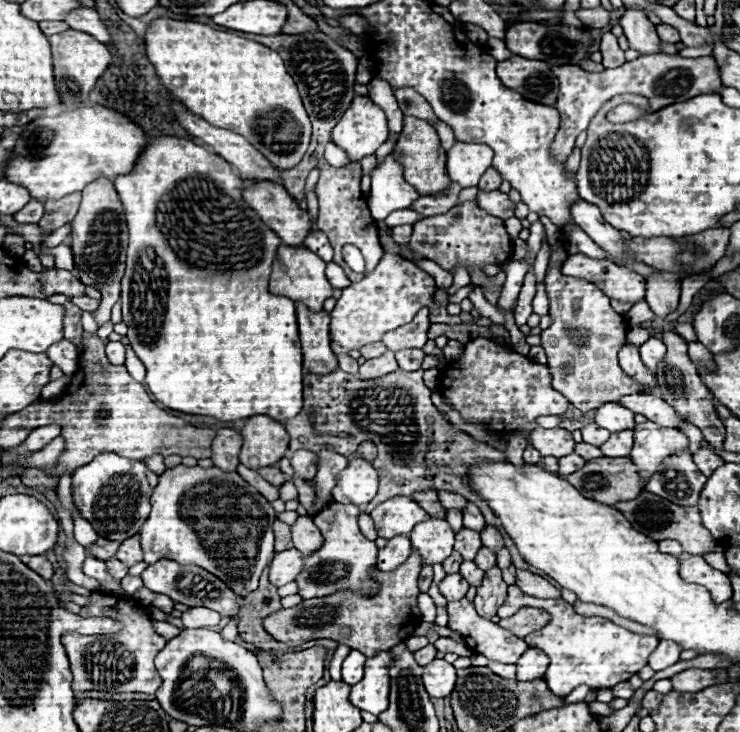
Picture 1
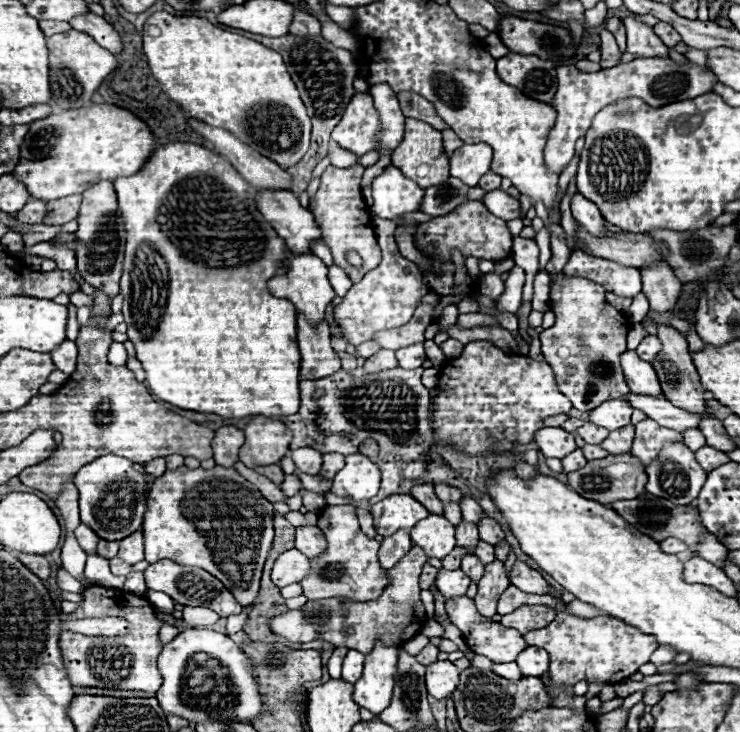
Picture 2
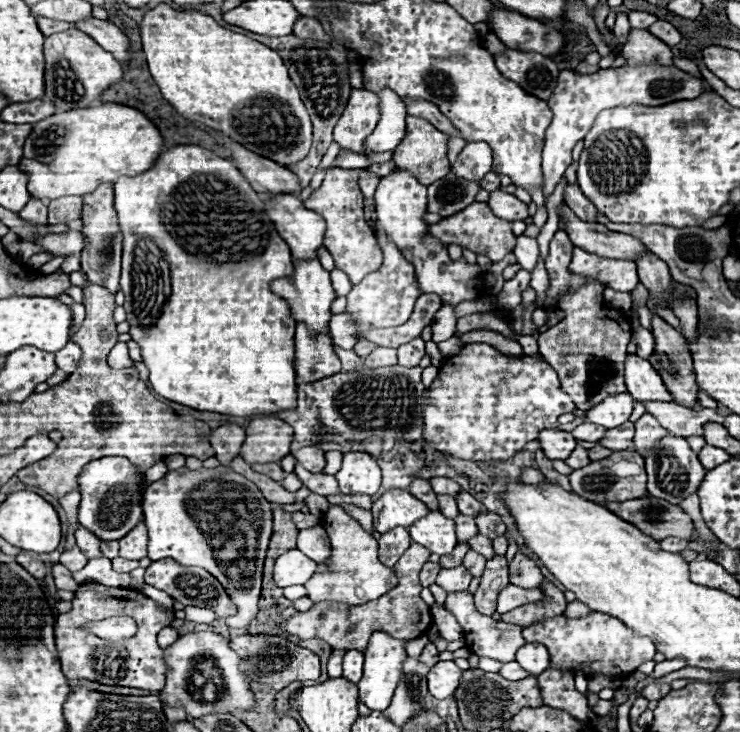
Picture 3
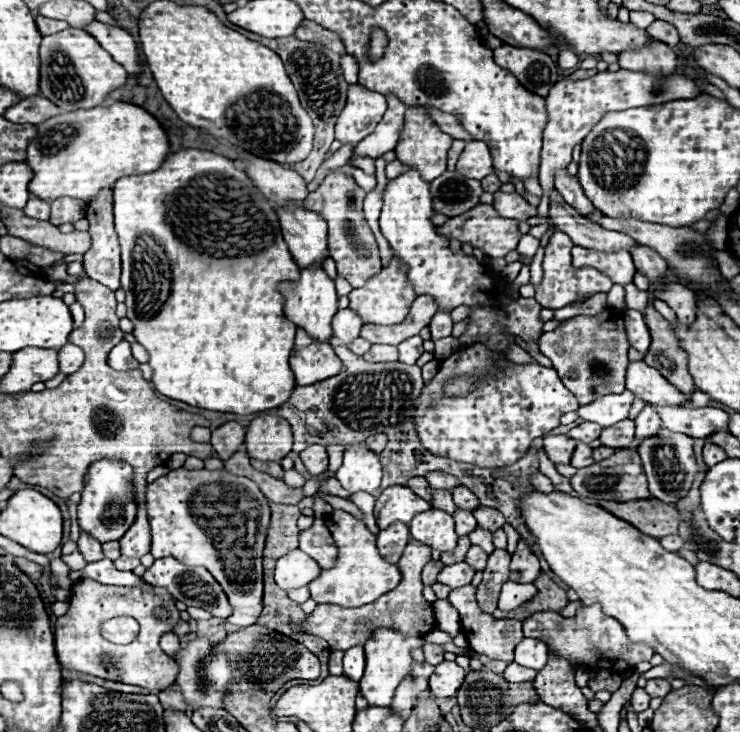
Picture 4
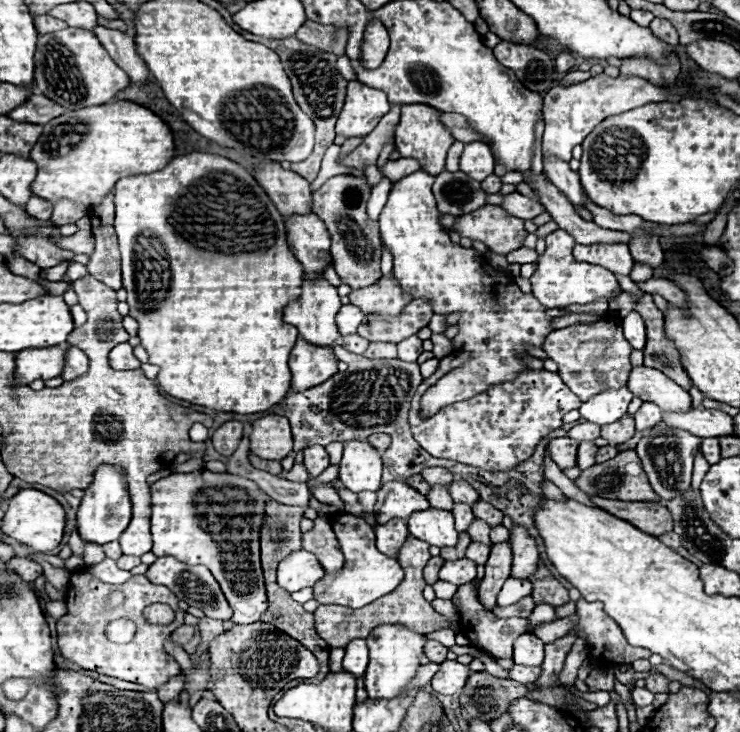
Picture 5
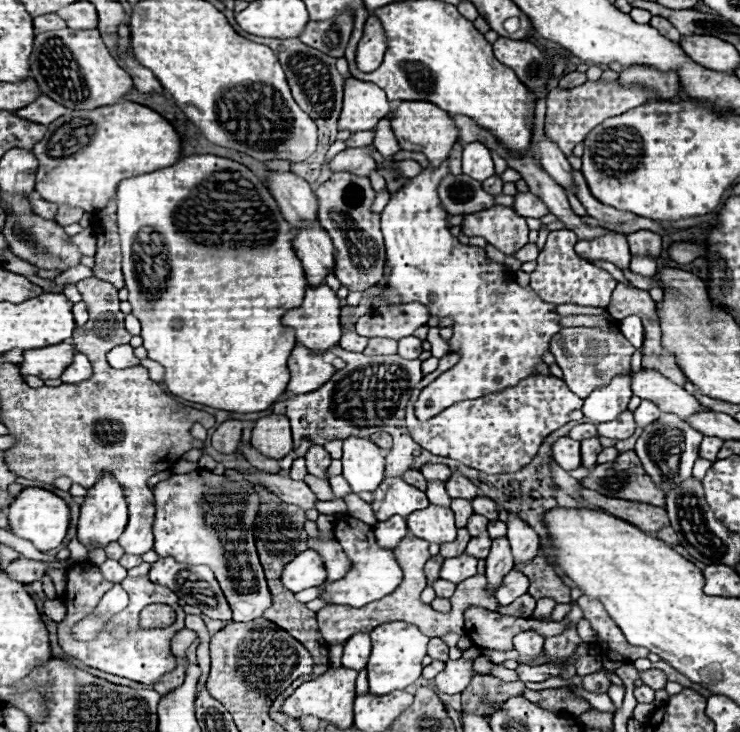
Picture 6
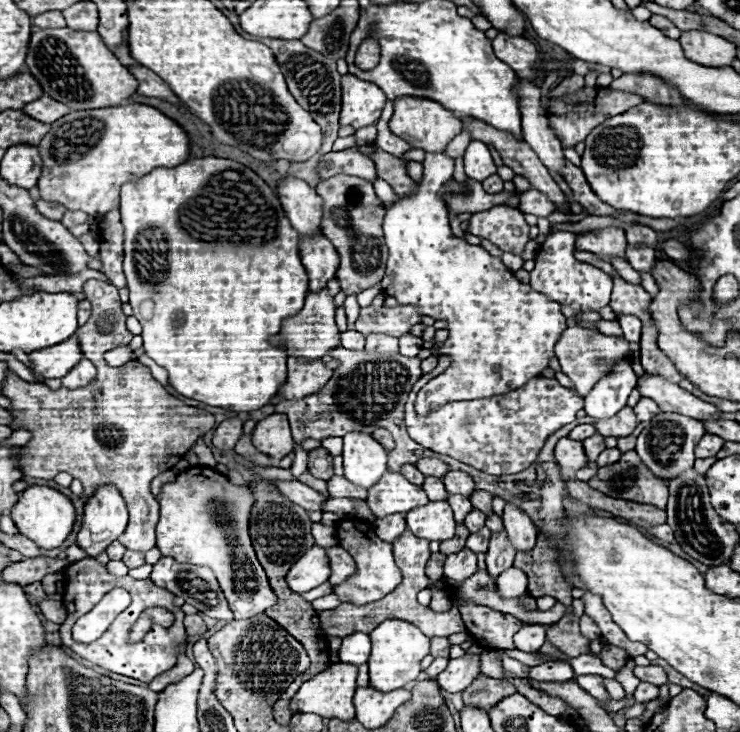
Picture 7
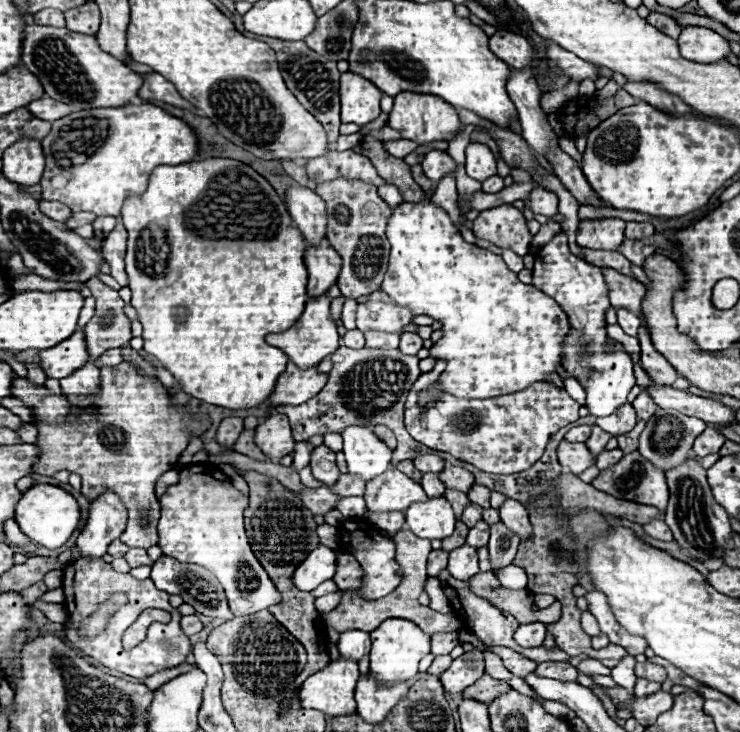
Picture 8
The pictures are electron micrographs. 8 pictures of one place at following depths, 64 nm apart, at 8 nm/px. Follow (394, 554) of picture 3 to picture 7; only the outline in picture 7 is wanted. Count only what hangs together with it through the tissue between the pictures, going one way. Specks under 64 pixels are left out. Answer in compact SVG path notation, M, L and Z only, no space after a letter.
M384 516L374 520L376 534L384 542L392 542L396 536L400 536L406 530L406 518L404 516Z

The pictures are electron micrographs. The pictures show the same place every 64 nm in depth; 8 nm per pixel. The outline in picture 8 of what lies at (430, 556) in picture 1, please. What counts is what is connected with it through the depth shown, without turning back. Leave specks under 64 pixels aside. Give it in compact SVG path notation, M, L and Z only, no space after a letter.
M440 496L422 504L412 504L406 512L406 528L420 538L444 540L452 536L456 516L450 502Z

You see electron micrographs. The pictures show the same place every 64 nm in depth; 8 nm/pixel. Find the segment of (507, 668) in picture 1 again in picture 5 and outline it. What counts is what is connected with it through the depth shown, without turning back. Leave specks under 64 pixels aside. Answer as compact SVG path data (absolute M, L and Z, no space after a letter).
M518 664L510 668L510 678L520 684L532 684L538 680L540 674L542 674L542 668L518 668Z

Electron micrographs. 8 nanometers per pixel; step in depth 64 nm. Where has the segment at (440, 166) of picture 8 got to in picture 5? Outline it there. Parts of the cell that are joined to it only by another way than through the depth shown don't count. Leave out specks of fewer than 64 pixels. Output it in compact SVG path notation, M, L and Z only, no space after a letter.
M418 170L404 176L390 190L388 202L380 214L380 234L394 258L394 278L404 292L414 298L430 300L434 314L474 314L472 318L460 318L460 334L452 338L452 344L460 352L468 352L470 360L448 372L438 380L420 400L422 418L434 416L438 408L468 400L478 392L486 392L494 384L514 380L528 366L524 356L530 348L542 348L546 336L552 332L552 316L546 314L532 294L520 292L506 272L492 268L474 248L462 248L452 244L448 232L440 224L440 212L434 208L432 184L434 176Z

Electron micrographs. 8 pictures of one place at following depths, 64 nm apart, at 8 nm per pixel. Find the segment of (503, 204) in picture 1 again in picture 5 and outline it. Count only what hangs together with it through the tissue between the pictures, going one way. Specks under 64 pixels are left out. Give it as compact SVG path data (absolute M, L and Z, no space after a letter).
M518 192L504 196L502 208L504 208L508 214L512 214L512 216L516 216L516 218L522 218L522 220L532 220L532 218L536 218L538 214L544 212L544 206L542 206L540 202L530 200L528 196L522 196L522 194L518 194Z

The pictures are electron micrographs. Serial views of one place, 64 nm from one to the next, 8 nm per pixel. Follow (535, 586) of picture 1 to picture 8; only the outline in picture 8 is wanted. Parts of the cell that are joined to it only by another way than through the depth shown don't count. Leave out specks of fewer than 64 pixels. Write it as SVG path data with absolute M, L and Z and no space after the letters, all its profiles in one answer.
M506 498L504 504L498 508L500 512L500 520L510 528L514 530L520 540L528 540L530 534L532 534L532 526L530 526L530 520L528 520L528 510L518 504L518 500L514 498Z

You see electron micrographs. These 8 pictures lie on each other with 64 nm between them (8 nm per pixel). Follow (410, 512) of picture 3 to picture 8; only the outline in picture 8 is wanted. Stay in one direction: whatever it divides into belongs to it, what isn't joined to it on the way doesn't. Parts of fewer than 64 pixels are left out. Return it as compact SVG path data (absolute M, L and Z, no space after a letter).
M390 468L366 484L364 500L370 512L404 512L414 502L426 502L428 496L418 482L398 472L396 468Z

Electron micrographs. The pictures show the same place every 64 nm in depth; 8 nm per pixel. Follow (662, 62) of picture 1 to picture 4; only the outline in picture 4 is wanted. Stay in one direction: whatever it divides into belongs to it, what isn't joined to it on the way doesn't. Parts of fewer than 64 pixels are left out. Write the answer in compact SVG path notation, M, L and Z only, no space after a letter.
M618 70L618 72L598 72L596 76L586 80L570 80L568 76L564 76L558 84L554 84L550 96L546 96L548 124L544 128L542 154L540 154L540 184L542 184L543 196L537 207L538 216L540 218L548 216L550 192L554 188L554 172L566 168L572 162L572 148L586 138L586 134L594 128L594 124L602 120L604 112L620 112L626 108L664 104L682 98L696 98L698 94L700 90L696 82L680 74L656 78L642 72Z

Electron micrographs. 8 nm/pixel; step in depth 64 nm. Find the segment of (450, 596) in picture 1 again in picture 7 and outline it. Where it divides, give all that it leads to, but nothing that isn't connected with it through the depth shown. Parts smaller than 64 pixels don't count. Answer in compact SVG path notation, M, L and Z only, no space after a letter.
M464 548L462 552L448 556L446 564L444 564L444 576L456 582L464 582L466 578L470 578L472 574L476 574L476 554L468 548Z

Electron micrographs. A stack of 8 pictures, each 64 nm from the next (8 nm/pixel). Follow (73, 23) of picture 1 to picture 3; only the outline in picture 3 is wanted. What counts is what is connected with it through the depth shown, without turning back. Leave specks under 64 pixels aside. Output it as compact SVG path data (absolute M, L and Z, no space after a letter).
M88 18L88 20L80 20L76 22L76 28L86 32L88 36L92 36L104 50L108 50L118 62L126 64L130 58L130 40L128 36L114 26L112 22L104 22L98 18Z

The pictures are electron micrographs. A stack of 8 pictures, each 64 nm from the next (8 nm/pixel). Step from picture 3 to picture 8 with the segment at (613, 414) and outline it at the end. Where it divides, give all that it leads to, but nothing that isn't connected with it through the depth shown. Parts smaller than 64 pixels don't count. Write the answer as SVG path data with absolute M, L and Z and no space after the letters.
M564 234L554 236L544 248L536 252L536 262L532 270L532 284L542 290L544 294L552 296L562 310L570 318L570 328L582 332L582 366L590 368L590 378L584 384L586 390L586 408L592 416L602 418L616 412L618 406L626 402L630 388L636 384L632 374L632 360L630 354L622 344L614 344L612 350L606 348L606 310L610 308L608 302L608 288L604 276L598 266L584 262L582 258L574 256L568 248L568 238Z

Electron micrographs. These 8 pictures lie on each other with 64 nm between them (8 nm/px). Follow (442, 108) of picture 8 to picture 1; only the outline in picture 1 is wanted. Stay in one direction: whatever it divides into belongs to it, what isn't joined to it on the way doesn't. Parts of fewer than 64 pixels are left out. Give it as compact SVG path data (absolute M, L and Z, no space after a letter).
M414 116L404 118L404 130L394 146L394 158L402 164L406 182L410 182L422 196L440 192L450 186L446 172L446 150L440 146L440 138L434 126L426 124L424 120L414 120Z

